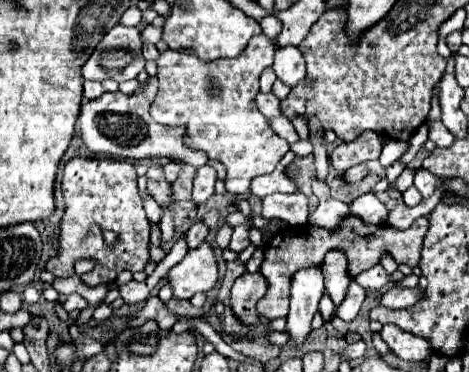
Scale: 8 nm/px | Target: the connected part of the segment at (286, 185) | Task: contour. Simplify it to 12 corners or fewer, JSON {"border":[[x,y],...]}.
{"border":[[288,151],[272,174],[251,181],[250,193],[264,198],[274,192],[296,192],[296,184],[282,170],[293,161]]}

